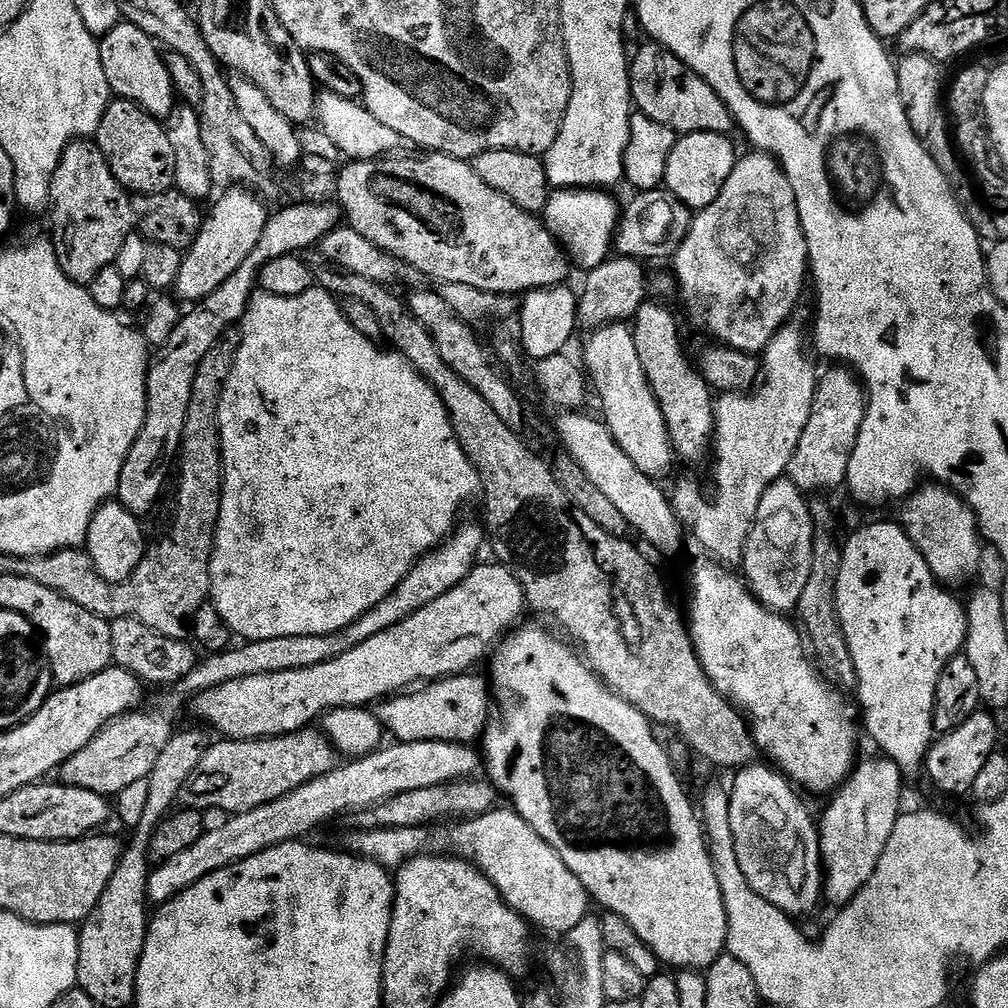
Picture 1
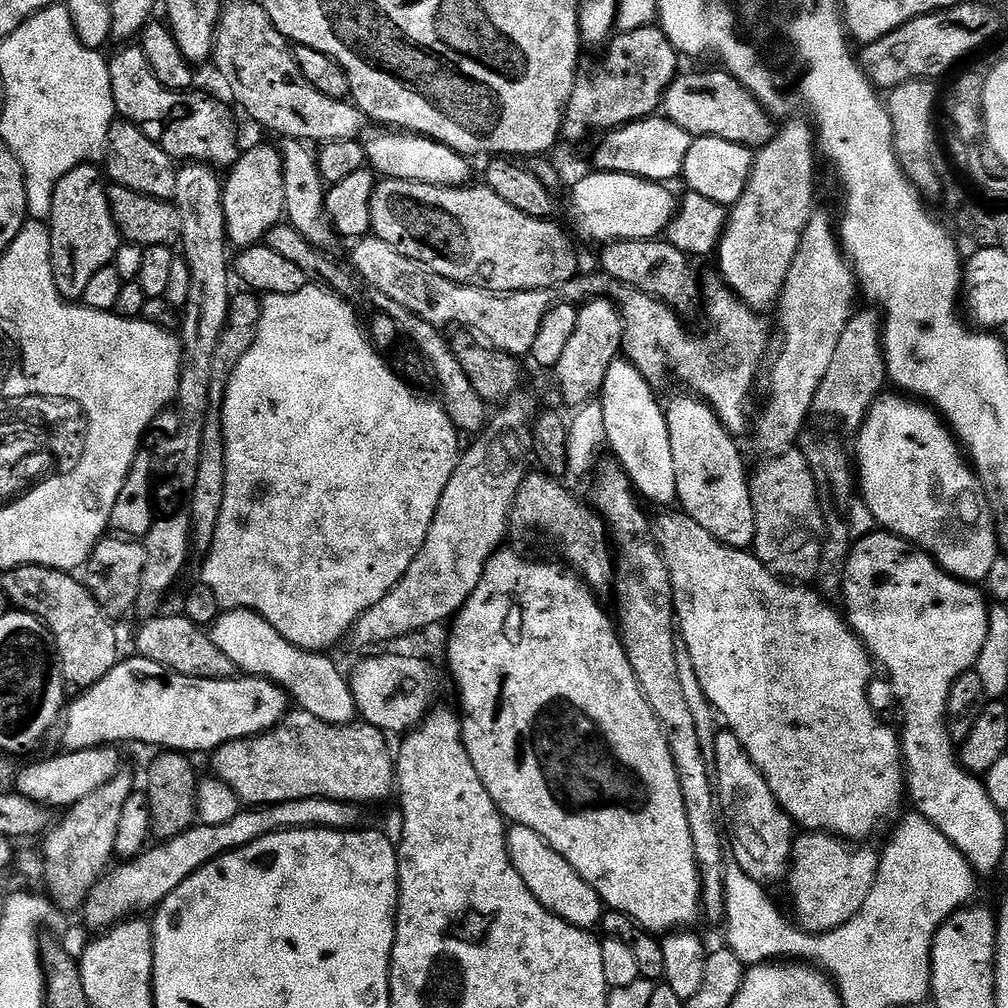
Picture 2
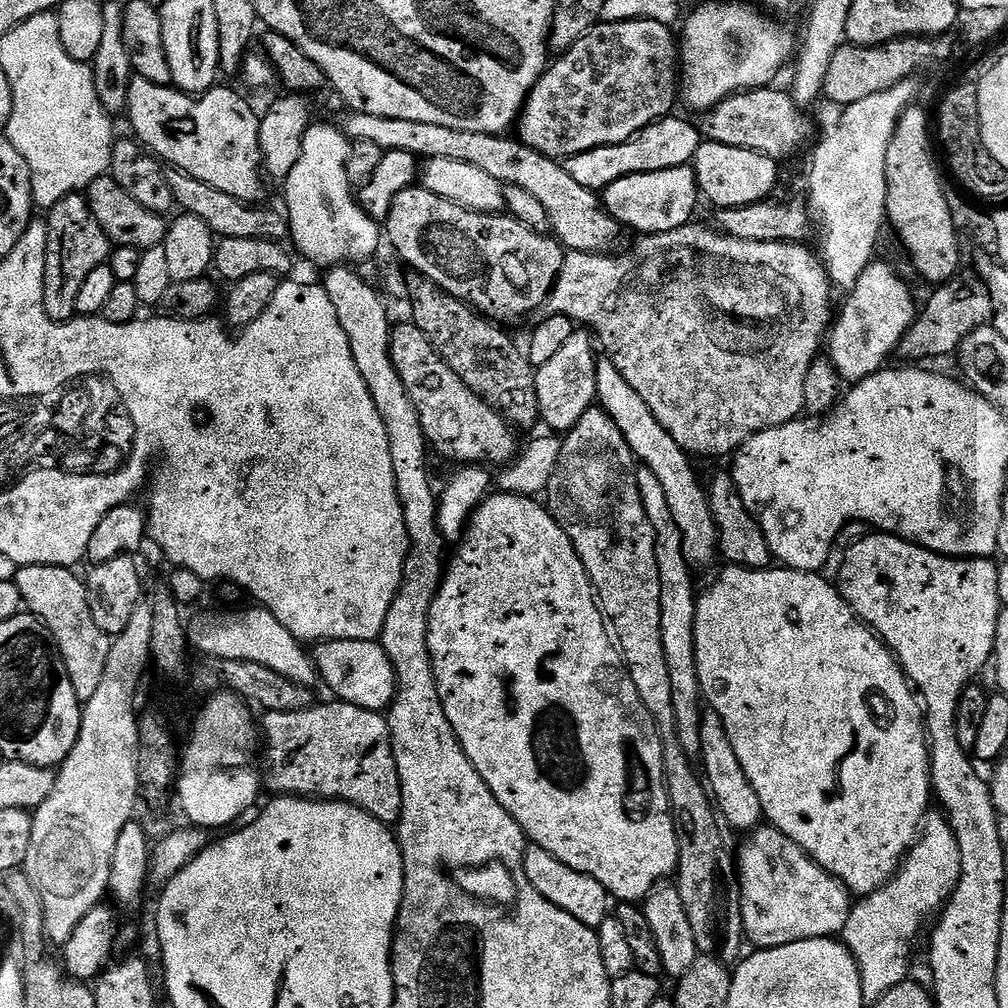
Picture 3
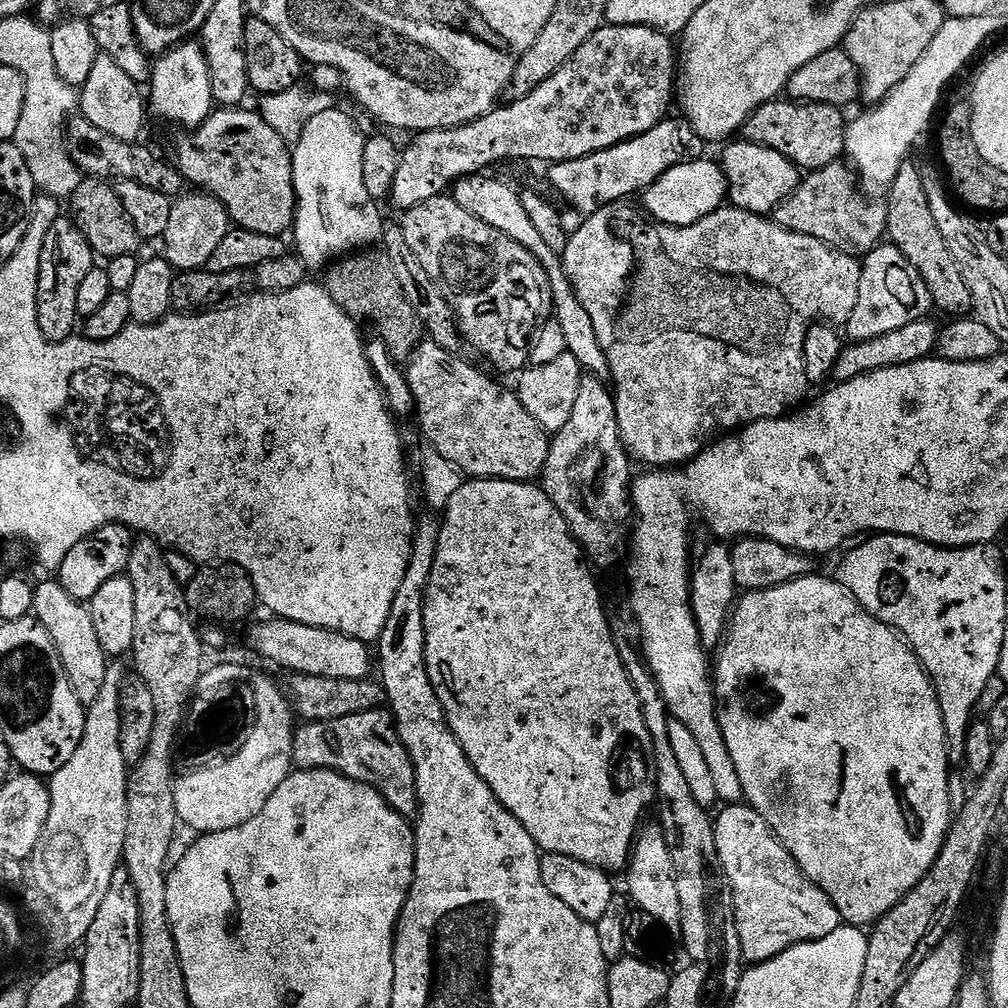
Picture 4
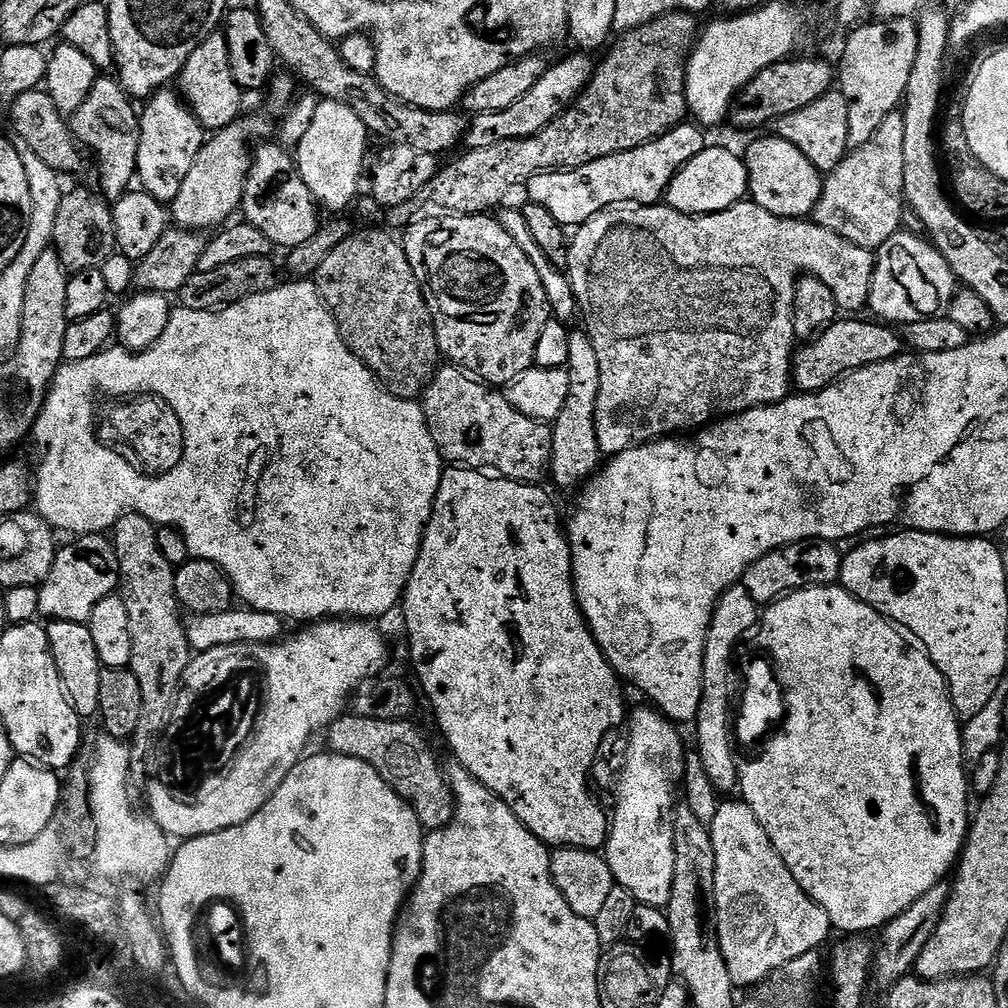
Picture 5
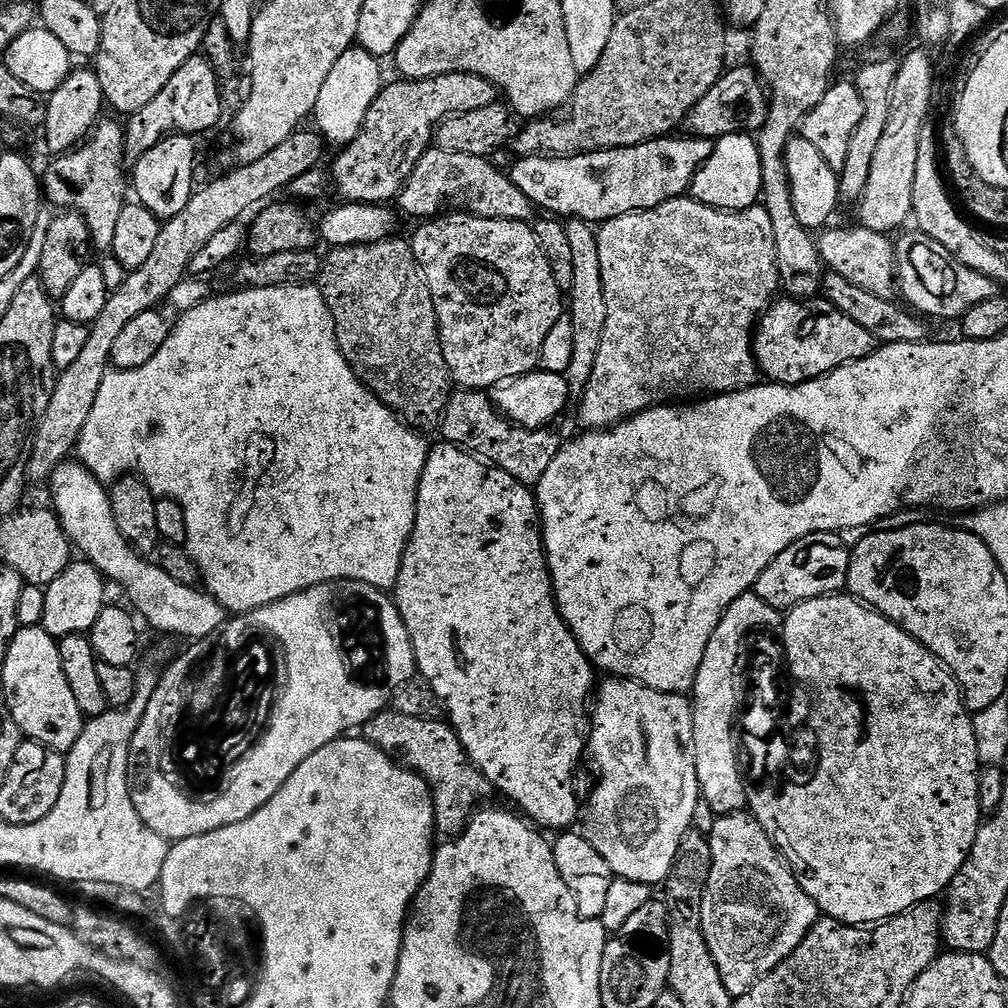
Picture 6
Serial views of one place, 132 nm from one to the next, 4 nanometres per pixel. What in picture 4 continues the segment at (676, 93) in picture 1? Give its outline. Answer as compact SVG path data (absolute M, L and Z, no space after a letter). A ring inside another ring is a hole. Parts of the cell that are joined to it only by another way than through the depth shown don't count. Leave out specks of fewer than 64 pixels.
M777 98L763 104L744 123L742 136L747 143L782 154L801 170L816 172L837 163L844 156L845 113L825 104L802 104L787 98Z

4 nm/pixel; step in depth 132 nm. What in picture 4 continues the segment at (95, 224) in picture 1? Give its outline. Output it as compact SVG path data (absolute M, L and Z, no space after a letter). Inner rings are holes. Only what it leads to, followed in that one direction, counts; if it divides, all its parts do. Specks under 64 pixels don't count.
M71 219L56 220L46 228L36 273L36 317L38 328L45 338L61 341L73 335L72 327L78 324L76 314L78 286L82 284L82 278L86 278L86 274L92 272L93 267L92 248Z

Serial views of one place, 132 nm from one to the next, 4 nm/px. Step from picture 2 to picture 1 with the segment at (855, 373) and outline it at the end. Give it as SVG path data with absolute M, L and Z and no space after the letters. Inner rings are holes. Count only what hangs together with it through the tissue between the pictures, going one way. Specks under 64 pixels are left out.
M832 366L828 373L819 377L814 394L814 406L810 414L810 422L806 422L806 430L802 430L802 438L798 438L798 446L794 450L794 458L790 462L786 476L801 492L805 494L828 494L831 488L845 487L848 479L850 458L854 454L854 446L858 442L858 434L862 430L866 393L864 385L847 367Z

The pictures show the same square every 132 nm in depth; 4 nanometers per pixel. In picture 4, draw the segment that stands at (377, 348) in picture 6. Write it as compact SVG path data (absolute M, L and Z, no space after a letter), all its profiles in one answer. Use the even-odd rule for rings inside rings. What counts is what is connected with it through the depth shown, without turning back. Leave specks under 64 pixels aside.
M352 254L327 269L326 287L330 298L351 320L369 324L375 335L385 345L387 352L396 362L404 362L420 347L425 339L424 328L414 306L405 298L400 285L400 276L380 256Z

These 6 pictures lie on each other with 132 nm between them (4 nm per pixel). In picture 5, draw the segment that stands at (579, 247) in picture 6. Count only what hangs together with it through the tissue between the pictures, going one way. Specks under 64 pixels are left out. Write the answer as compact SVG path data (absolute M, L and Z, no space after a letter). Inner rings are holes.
M570 331L570 358L566 365L570 378L570 390L566 394L566 403L562 406L562 414L551 425L552 429L552 462L550 465L550 480L560 488L576 490L596 475L602 464L602 453L598 446L596 433L596 407L598 406L598 390L602 386L602 370L598 366L598 353L594 350L594 342L587 331Z

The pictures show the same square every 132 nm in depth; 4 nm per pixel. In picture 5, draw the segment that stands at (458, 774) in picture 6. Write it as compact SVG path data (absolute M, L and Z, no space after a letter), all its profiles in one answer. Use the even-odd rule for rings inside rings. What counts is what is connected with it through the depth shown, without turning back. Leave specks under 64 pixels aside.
M345 714L328 725L327 747L337 756L358 758L374 766L380 777L412 807L414 814L418 814L422 827L428 832L436 832L452 821L456 800L448 787L445 769L436 765L436 756L427 738L414 725L413 721L379 720Z

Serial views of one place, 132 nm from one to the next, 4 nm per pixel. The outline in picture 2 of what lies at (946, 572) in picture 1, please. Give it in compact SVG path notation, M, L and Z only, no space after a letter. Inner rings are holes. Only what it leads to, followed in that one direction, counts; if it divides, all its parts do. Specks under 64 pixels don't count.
M904 394L888 395L876 399L864 417L858 429L856 456L854 452L858 492L860 488L869 514L880 523L877 525L883 531L901 536L921 552L927 552L949 576L965 582L987 581L990 566L994 566L998 558L996 518L989 493L985 492L971 463L962 455L952 429L935 408Z

